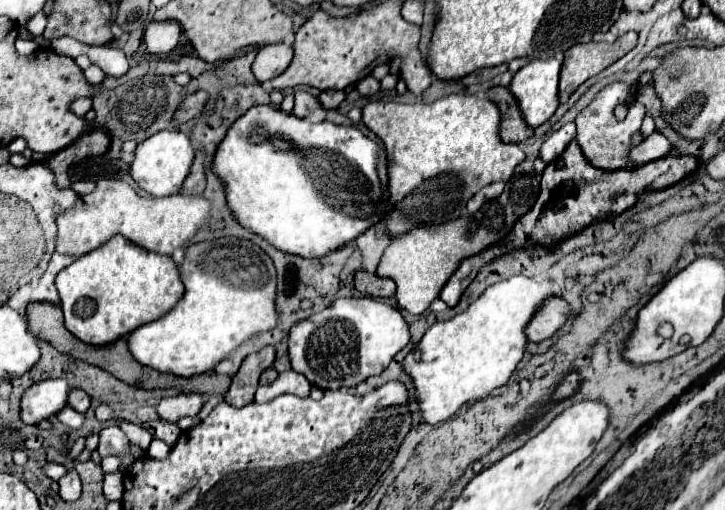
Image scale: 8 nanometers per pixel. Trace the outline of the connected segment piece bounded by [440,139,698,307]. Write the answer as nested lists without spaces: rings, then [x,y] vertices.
[[[572,139],[568,143],[568,147],[564,149],[564,153],[544,169],[542,183],[540,183],[540,195],[538,195],[534,207],[524,217],[520,217],[516,221],[508,239],[504,243],[484,249],[482,253],[478,253],[474,257],[464,259],[460,263],[460,267],[456,269],[456,273],[444,285],[440,299],[448,307],[454,307],[460,301],[460,295],[464,293],[464,289],[472,283],[472,279],[480,271],[480,267],[490,263],[494,257],[500,257],[516,247],[524,247],[528,241],[542,243],[542,245],[554,245],[554,241],[560,241],[560,237],[566,237],[568,233],[576,233],[596,219],[602,219],[608,215],[618,215],[618,213],[630,209],[644,191],[666,189],[666,187],[678,183],[684,175],[694,171],[696,165],[698,165],[696,157],[666,155],[662,159],[638,165],[634,169],[604,171],[604,169],[592,167],[586,161],[586,157],[580,153],[580,145],[576,143],[576,139]]]

